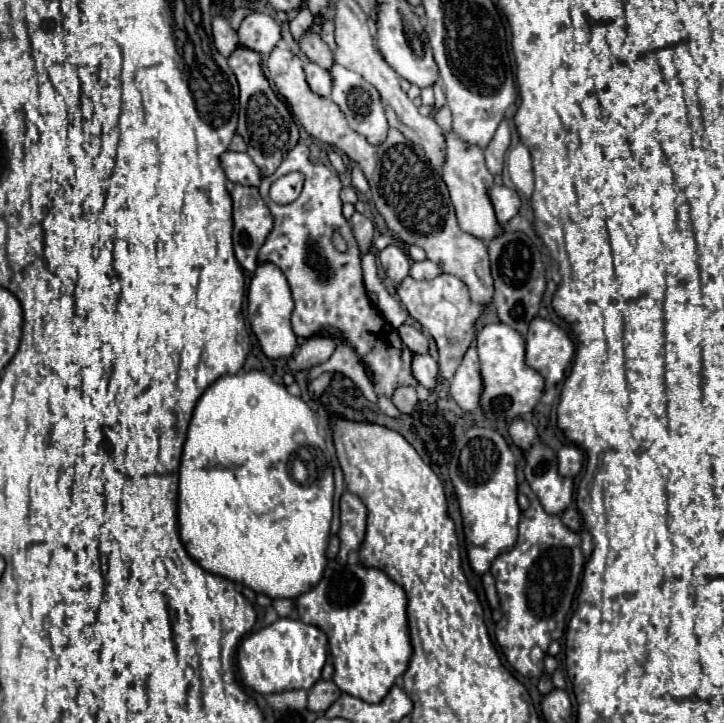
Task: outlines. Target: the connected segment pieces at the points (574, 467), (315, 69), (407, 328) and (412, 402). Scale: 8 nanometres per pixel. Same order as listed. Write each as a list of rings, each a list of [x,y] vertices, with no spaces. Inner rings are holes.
[[[565,445],[565,447],[557,453],[557,457],[559,457],[559,471],[561,471],[561,475],[565,475],[565,477],[575,477],[575,475],[581,473],[585,455],[583,455],[583,451],[581,451],[579,447],[575,447],[575,445]]]
[[[307,61],[305,63],[305,75],[307,75],[309,87],[317,95],[323,95],[323,97],[331,95],[331,75],[329,75],[329,71],[325,71],[323,67],[319,67],[313,61]]]
[[[401,325],[401,327],[397,329],[397,333],[401,335],[403,343],[405,343],[413,353],[419,353],[419,355],[429,353],[429,341],[427,341],[427,337],[425,337],[419,329],[415,329],[415,327],[411,327],[411,325]]]
[[[399,387],[391,399],[399,411],[405,415],[413,415],[417,409],[417,391],[413,387]]]

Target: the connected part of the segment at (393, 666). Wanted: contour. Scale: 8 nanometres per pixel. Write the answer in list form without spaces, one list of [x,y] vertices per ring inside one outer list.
[[[347,565],[343,567],[343,571],[333,575],[333,579],[321,579],[321,583],[313,591],[297,597],[297,613],[301,621],[319,627],[329,637],[329,647],[335,667],[333,675],[335,685],[343,693],[363,699],[367,703],[379,703],[409,667],[413,645],[409,637],[409,623],[405,609],[407,609],[407,595],[403,587],[393,583],[383,571],[367,569],[363,565]]]

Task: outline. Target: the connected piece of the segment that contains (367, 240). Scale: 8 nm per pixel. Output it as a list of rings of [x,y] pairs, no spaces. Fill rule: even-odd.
[[[353,213],[351,217],[353,223],[353,235],[361,247],[361,251],[369,251],[373,245],[373,235],[375,235],[375,225],[369,217],[365,217],[363,213]]]

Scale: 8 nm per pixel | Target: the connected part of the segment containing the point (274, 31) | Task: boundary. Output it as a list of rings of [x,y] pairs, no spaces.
[[[251,13],[239,27],[239,41],[241,45],[261,55],[269,55],[281,41],[281,27],[273,17],[265,13]]]

